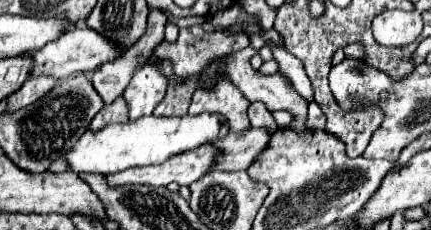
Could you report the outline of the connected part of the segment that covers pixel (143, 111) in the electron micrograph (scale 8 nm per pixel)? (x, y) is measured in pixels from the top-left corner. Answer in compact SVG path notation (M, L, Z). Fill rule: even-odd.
M158 61L140 67L124 91L124 99L130 105L130 119L152 115L156 105L164 99L166 89L168 79L160 71Z

